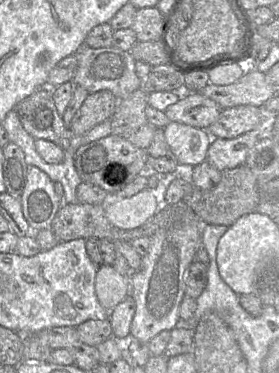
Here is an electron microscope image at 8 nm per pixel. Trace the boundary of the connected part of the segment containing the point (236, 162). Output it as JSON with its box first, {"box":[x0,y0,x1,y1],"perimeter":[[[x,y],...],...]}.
{"box":[207,129,263,172],"perimeter":[[[263,129],[252,130],[236,138],[212,138],[207,159],[220,172],[243,165],[249,151],[263,135]]]}

